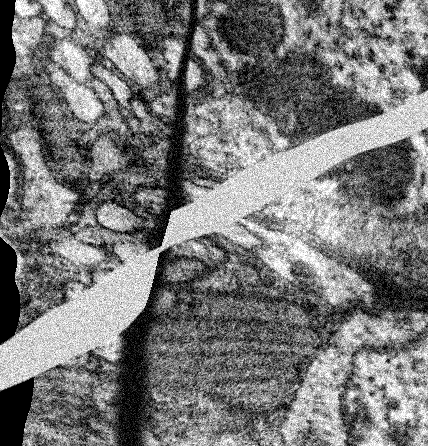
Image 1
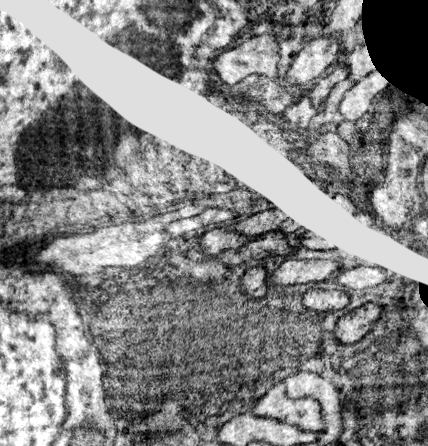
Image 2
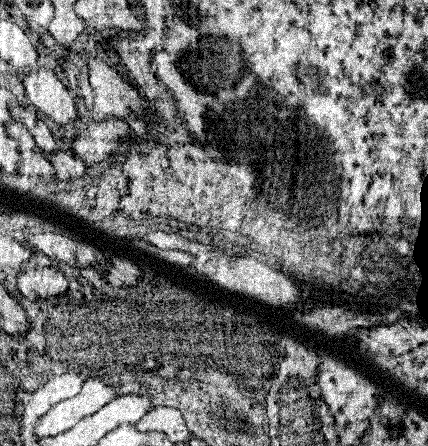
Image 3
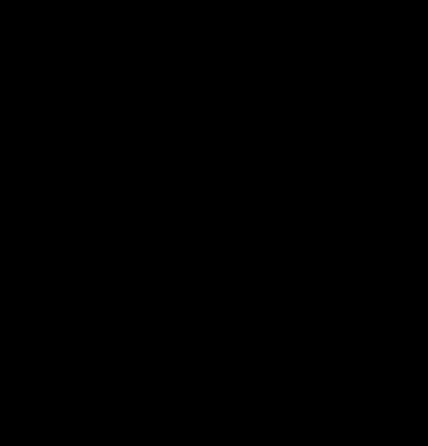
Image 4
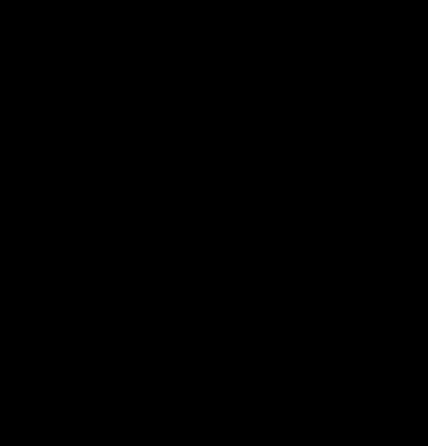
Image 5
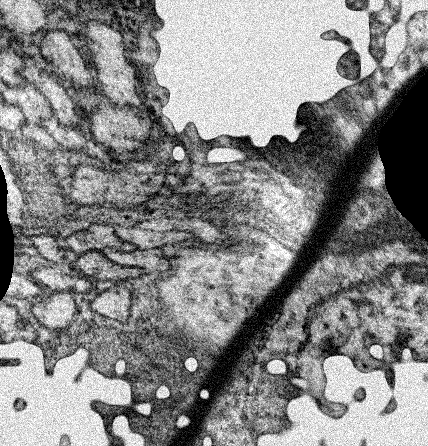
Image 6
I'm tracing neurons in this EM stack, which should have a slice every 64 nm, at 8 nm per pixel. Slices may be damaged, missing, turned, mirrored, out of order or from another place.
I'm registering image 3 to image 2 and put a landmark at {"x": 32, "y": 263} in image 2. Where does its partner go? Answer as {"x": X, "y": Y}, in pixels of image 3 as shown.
{"x": 313, "y": 308}

